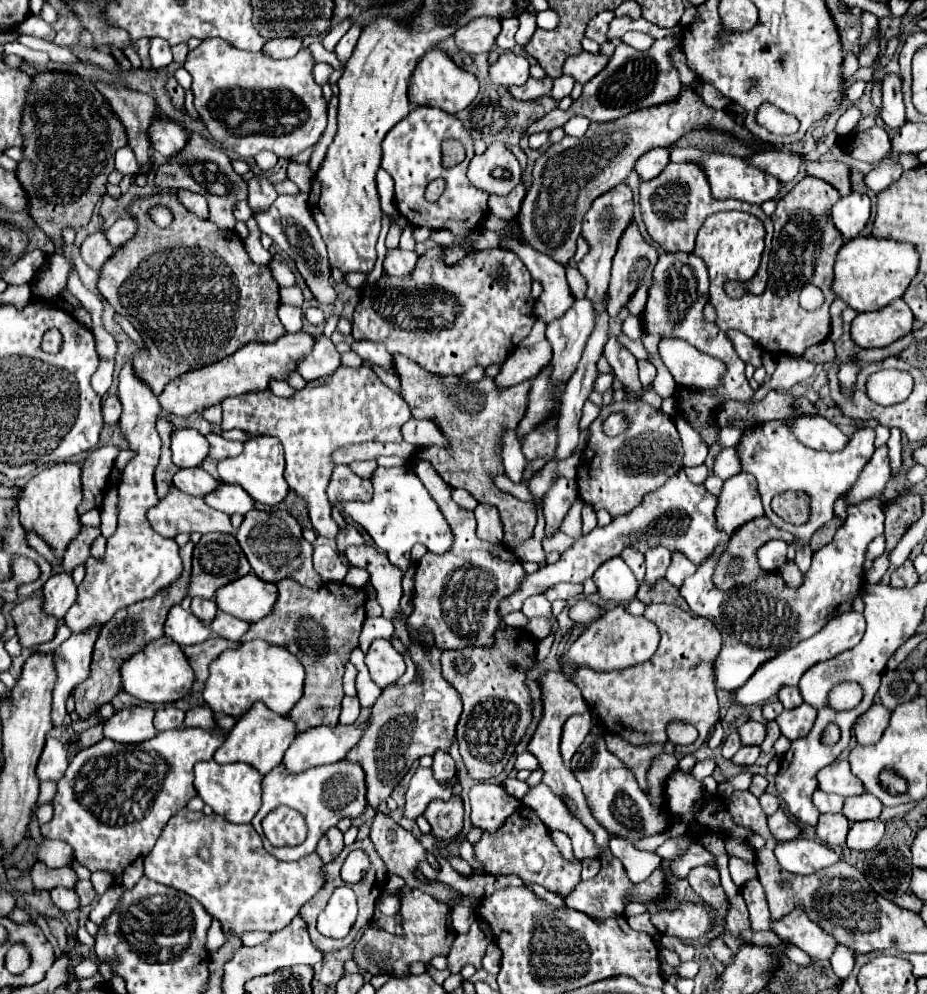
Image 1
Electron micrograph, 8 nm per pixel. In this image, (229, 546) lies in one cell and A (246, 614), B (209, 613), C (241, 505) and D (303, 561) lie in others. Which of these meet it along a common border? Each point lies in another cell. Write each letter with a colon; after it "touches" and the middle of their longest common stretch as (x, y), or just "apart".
A: touches (231, 582)
B: touches (203, 598)
C: apart
D: touches (243, 551)

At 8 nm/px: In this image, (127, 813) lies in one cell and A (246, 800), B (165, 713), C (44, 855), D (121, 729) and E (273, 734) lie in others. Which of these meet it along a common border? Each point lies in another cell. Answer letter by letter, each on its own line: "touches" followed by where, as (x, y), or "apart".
A: touches (194, 774)
B: touches (170, 729)
C: touches (62, 841)
D: touches (130, 742)
E: touches (221, 745)

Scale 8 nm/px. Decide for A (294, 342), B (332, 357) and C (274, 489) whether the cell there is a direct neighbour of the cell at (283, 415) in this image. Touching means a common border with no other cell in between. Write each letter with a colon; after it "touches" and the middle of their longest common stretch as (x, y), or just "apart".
A: touches (243, 393)
B: touches (324, 375)
C: touches (284, 454)

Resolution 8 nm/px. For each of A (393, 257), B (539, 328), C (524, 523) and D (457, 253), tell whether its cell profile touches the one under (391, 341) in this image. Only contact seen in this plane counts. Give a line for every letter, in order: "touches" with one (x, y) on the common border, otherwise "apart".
A: touches (404, 274)
B: touches (528, 334)
C: touches (423, 367)
D: touches (454, 262)

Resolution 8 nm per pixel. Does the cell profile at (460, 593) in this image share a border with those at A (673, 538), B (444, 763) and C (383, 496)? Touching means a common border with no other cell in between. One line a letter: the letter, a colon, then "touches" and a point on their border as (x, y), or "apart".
A: touches (507, 595)
B: apart
C: touches (439, 510)

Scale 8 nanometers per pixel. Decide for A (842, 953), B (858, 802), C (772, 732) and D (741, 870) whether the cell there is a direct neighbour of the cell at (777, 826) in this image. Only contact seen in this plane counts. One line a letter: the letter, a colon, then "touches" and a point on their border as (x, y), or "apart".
A: apart
B: apart
C: apart
D: apart

